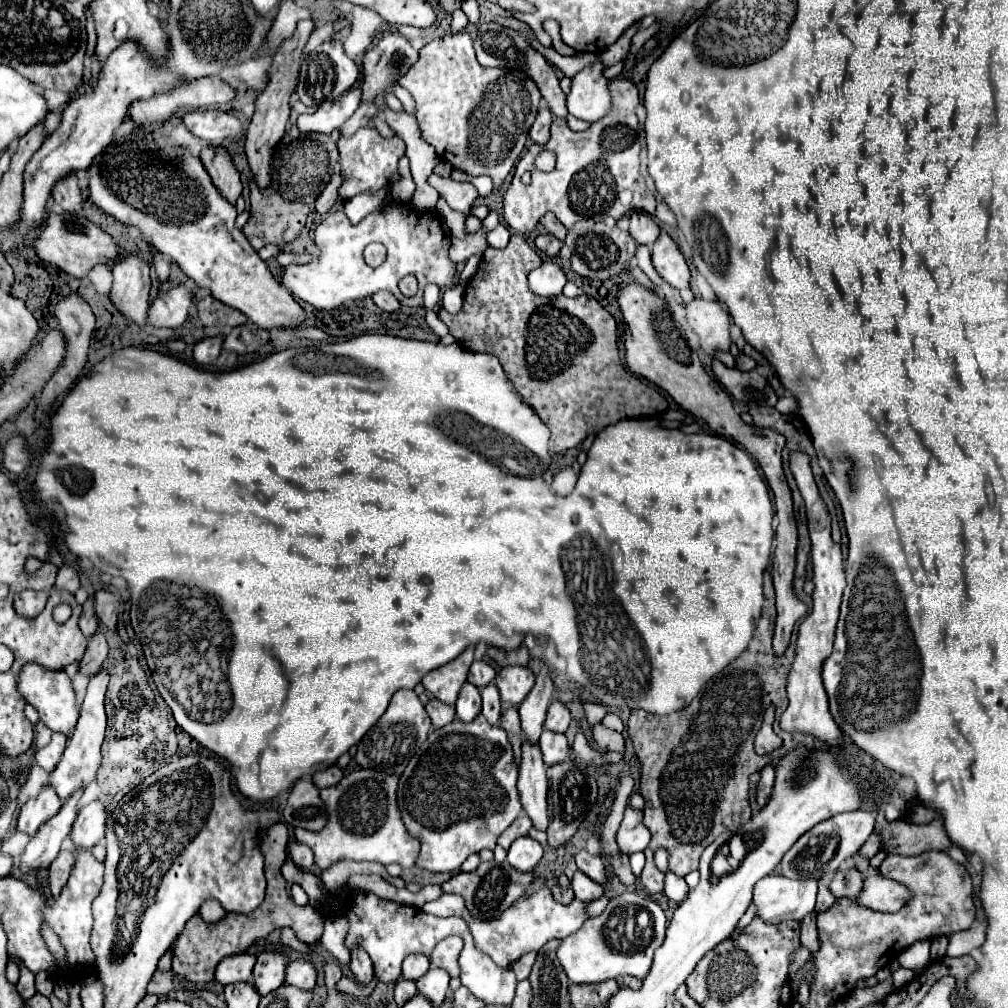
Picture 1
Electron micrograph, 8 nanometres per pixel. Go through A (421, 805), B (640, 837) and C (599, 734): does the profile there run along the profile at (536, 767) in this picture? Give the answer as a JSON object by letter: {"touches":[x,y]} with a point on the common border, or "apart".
{"A":{"touches":[517,789]},"B":"apart","C":"apart"}

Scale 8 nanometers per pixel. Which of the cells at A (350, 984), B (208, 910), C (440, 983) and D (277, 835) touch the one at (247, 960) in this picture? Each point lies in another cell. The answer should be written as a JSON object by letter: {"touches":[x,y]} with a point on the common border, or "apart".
{"A":"apart","B":"apart","C":"apart","D":{"touches":[225,957]}}

